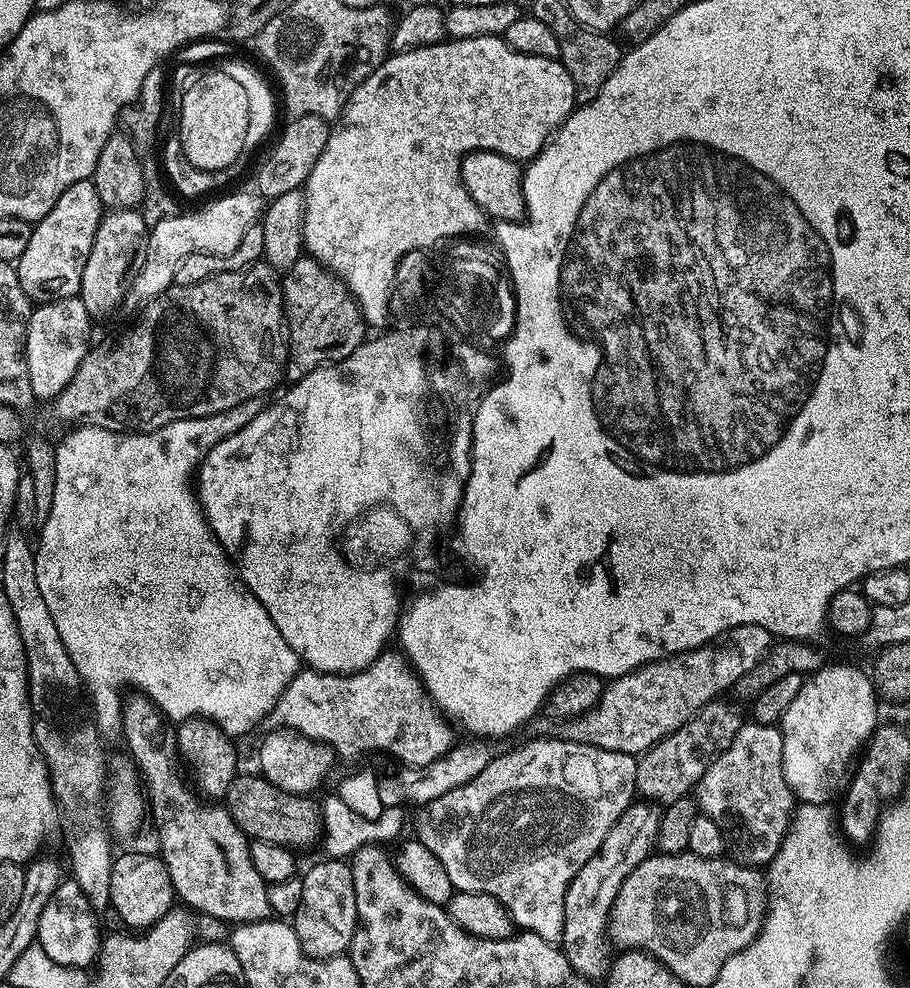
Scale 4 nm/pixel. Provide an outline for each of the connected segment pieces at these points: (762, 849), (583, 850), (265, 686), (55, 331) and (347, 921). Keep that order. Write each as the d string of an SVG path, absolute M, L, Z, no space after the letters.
M741 723L734 742L717 754L706 774L702 774L696 783L694 799L703 815L719 822L731 859L749 866L771 864L798 807L792 787L782 772L782 734L779 727Z
M555 738L556 740L532 740L529 744L524 744L521 748L512 748L509 752L493 755L492 761L486 766L486 770L482 770L482 774L478 774L478 778L470 778L470 782L466 782L466 786L458 786L458 790L450 790L447 794L442 794L442 798L434 798L430 803L423 805L420 816L420 825L417 826L415 835L424 843L426 850L430 850L430 854L434 854L434 858L438 858L438 862L442 864L446 870L446 875L450 877L453 889L457 892L477 892L478 894L490 894L494 898L498 898L498 902L502 902L502 906L510 914L513 925L517 929L525 932L533 932L538 934L538 938L546 938L546 942L559 945L562 938L562 926L564 925L564 903L566 902L566 890L570 886L570 882L574 878L574 874L578 874L578 870L582 870L582 866L586 866L586 862L590 862L590 858L598 850L598 846L602 846L602 838L606 838L606 834L610 834L610 826L614 826L614 822L618 822L621 814L633 804L636 791L636 761L637 757L631 752L615 752L614 750L606 750L598 746L590 744L579 744L573 740L563 738Z
M255 396L246 402L242 402L238 406L234 406L230 410L226 410L222 414L210 414L202 418L182 418L178 422L170 422L166 426L162 426L153 432L111 432L105 428L89 428L87 426L76 426L71 429L69 436L64 436L55 445L56 449L56 465L54 466L54 506L50 506L50 514L39 525L40 527L40 545L35 545L36 553L36 573L38 574L38 590L42 590L42 598L46 598L46 607L50 610L50 618L54 618L54 627L58 629L58 634L62 638L62 646L66 646L66 654L70 654L70 658L74 662L74 666L78 670L80 679L86 689L87 695L90 697L90 707L96 717L97 725L105 737L119 737L122 732L122 695L120 696L120 687L123 684L133 684L137 693L143 694L155 707L159 708L161 713L169 721L183 722L186 720L195 720L203 718L205 720L213 720L221 730L230 737L239 738L244 736L260 719L267 717L271 713L272 708L278 702L278 698L286 690L286 686L296 677L296 673L301 671L302 661L296 655L296 651L288 645L286 638L282 638L282 634L278 634L278 626L274 626L274 622L270 618L270 614L266 614L266 606L262 606L262 602L258 602L258 598L254 598L254 594L244 584L240 578L239 572L236 571L236 565L232 563L231 556L224 551L224 547L218 542L218 538L213 534L212 527L208 525L208 520L204 517L204 511L200 505L200 500L196 497L196 489L194 487L194 477L197 468L200 466L206 453L209 452L214 445L220 440L225 440L230 434L234 434L238 430L242 430L242 426L246 426L246 422L250 422L261 410L266 407L264 396Z
M79 295L33 307L28 319L24 353L32 395L37 401L55 401L56 395L67 386L70 378L74 378L82 358L93 343L92 324L94 317L86 310L86 306L82 306Z
M324 858L302 876L302 906L298 906L294 927L302 950L312 960L329 960L351 949L356 933L356 899L352 865L340 858Z

